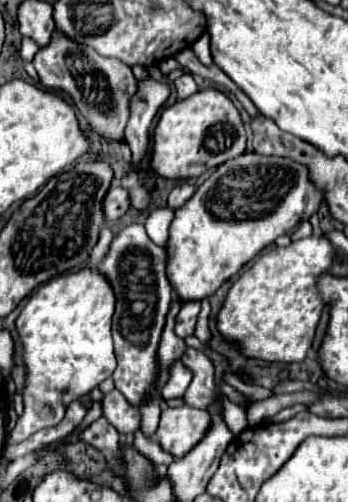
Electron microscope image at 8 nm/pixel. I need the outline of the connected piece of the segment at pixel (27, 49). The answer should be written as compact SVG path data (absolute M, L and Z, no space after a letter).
M22 37L20 56L24 61L31 62L39 51L38 45L28 37Z

